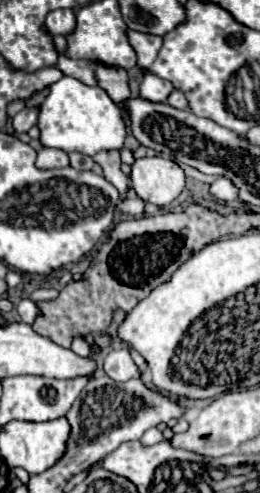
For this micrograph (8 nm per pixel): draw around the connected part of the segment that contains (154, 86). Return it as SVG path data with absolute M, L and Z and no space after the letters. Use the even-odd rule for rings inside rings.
M144 73L142 77L142 83L140 83L140 97L148 99L148 101L156 101L156 103L162 103L166 101L166 97L172 93L172 83L160 79L158 75L154 73Z

